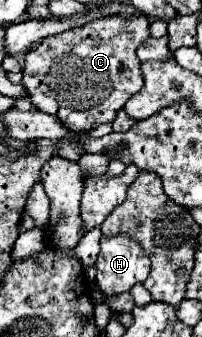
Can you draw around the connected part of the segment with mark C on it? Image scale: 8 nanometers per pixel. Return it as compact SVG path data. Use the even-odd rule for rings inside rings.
M106 16L94 22L88 22L80 28L60 32L42 40L24 56L22 82L26 82L26 90L30 92L30 100L34 106L46 114L58 116L70 130L88 132L94 124L112 122L116 112L124 108L124 104L142 88L142 68L136 56L140 44L144 44L150 36L150 20L146 16Z

